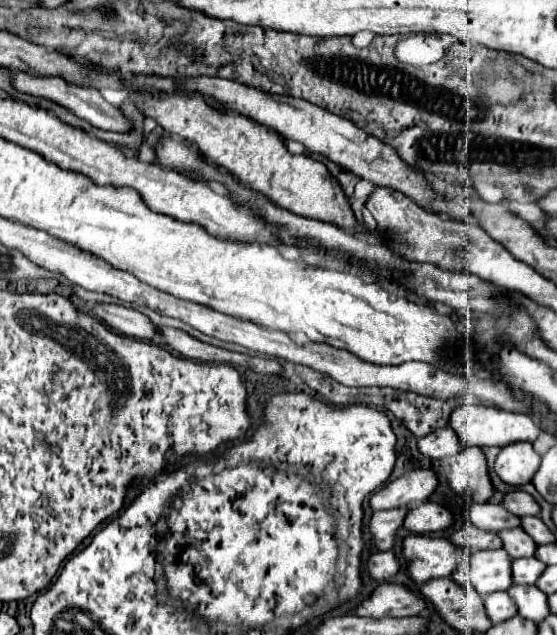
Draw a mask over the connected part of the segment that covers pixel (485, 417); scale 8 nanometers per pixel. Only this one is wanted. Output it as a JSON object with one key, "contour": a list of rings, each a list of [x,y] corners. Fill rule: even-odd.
{"contour":[[[460,404],[454,414],[450,414],[450,428],[460,436],[464,446],[508,446],[512,442],[534,442],[540,434],[538,424],[528,414],[514,414],[500,408],[480,406],[480,404]]]}

